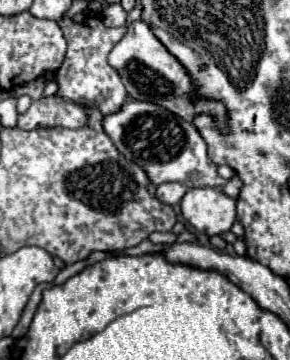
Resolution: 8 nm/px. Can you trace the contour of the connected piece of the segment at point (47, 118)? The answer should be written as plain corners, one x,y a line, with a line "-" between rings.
46,96
46,98
34,100
30,108
18,116
18,128
22,130
34,130
38,126
80,128
80,126
86,126
86,120
88,116
82,106
68,102
60,96

